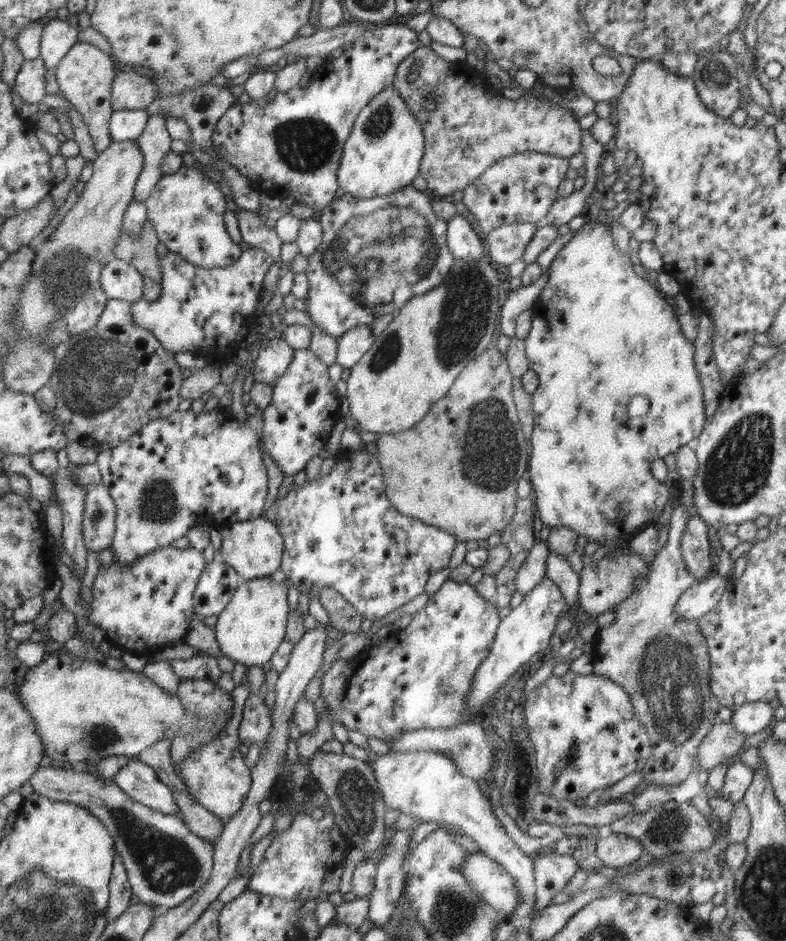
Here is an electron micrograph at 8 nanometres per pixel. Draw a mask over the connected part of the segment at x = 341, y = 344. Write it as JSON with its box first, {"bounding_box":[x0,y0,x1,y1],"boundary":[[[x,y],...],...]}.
{"bounding_box":[336,325,375,368],"boundary":[[[360,325],[343,332],[337,339],[336,363],[344,368],[352,368],[372,348],[375,337],[366,325]]]}

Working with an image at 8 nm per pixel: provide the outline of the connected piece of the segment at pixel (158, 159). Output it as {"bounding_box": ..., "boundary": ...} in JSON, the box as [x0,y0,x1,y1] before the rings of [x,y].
{"bounding_box":[132,113,173,202],"boundary":[[[162,113],[150,115],[145,130],[136,140],[136,145],[140,147],[140,152],[144,155],[144,165],[142,172],[138,175],[132,198],[138,202],[144,202],[150,196],[163,176],[162,160],[168,152],[171,152],[173,141],[166,129],[168,117],[169,114]]]}

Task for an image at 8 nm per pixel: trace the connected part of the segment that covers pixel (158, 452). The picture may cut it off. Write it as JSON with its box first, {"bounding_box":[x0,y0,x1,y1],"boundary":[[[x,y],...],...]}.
{"bounding_box":[95,405,268,566],"boundary":[[[219,405],[208,413],[177,409],[163,419],[145,424],[118,446],[97,453],[95,463],[101,472],[101,484],[108,489],[117,510],[110,546],[114,550],[114,566],[132,566],[138,556],[171,545],[194,526],[221,529],[260,517],[268,494],[268,475],[260,452],[262,432],[262,410],[243,423]]]}

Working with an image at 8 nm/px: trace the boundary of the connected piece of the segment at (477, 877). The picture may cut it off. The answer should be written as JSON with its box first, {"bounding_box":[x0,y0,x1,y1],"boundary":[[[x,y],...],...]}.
{"bounding_box":[461,852,519,916],"boundary":[[[482,852],[467,853],[461,871],[481,900],[501,916],[513,914],[519,905],[519,890],[513,876]]]}

